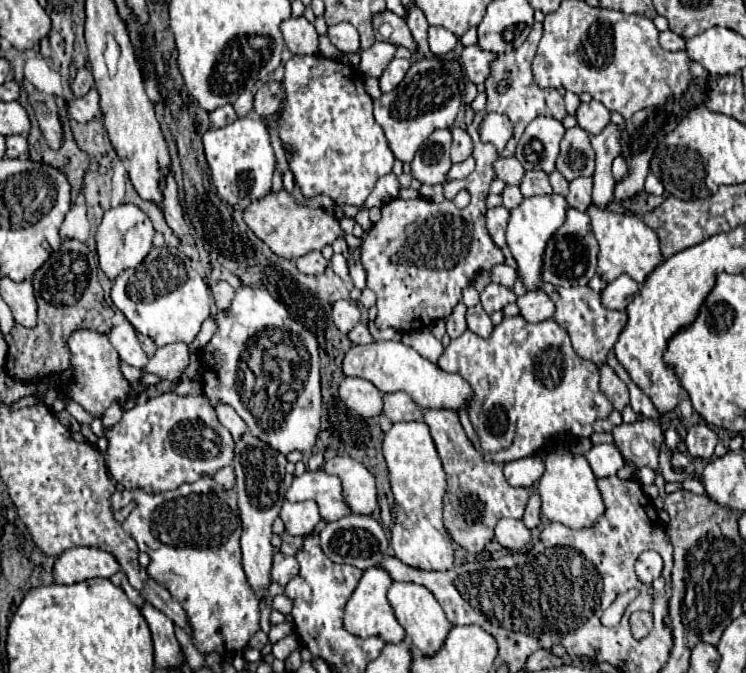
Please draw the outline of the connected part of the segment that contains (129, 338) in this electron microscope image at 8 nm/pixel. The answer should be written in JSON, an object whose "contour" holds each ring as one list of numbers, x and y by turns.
{"contour":[[128,321,112,327,112,331,110,331,108,337,110,337,110,343,114,345,114,349,118,351,120,359,126,361,128,365,132,365,132,367,144,367,148,363,148,357,144,355,142,347,138,343,136,331,134,331,134,327]]}

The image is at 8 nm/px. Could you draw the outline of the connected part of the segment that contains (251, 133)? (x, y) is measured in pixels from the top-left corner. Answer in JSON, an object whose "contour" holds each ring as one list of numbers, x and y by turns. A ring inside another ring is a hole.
{"contour":[[242,117,222,129,208,129,202,137,204,153,210,165,214,185,224,201,234,209,246,209,252,201,264,197,272,185,276,157,270,145,270,135,260,119]]}

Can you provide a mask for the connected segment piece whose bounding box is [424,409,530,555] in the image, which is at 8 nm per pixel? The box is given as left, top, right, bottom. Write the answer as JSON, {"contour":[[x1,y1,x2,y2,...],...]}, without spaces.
{"contour":[[424,409,424,423,430,427,444,471,448,475,448,489,444,495,444,527,452,539,466,551,478,555,494,539,494,527,502,517,522,517,528,501,528,489,512,487,502,475,502,465,484,461,482,453,466,437,460,419,454,411]]}

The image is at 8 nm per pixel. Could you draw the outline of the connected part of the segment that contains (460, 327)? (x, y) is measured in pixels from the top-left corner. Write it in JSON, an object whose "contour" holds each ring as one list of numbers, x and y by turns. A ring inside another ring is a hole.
{"contour":[[458,303,452,311,452,315,446,319,446,331,452,339,460,337,460,333,464,333,466,327,466,319,464,319,464,313,466,313,466,305,464,303]]}

